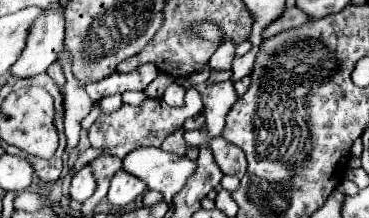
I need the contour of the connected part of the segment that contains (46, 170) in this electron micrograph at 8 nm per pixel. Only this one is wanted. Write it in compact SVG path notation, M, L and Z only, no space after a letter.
M59 129L59 149L57 149L57 153L51 159L39 159L39 165L33 165L33 169L37 171L41 181L51 183L51 181L59 179L61 165L63 165L63 161L61 161L63 153L65 153L65 133L63 133L63 129Z

